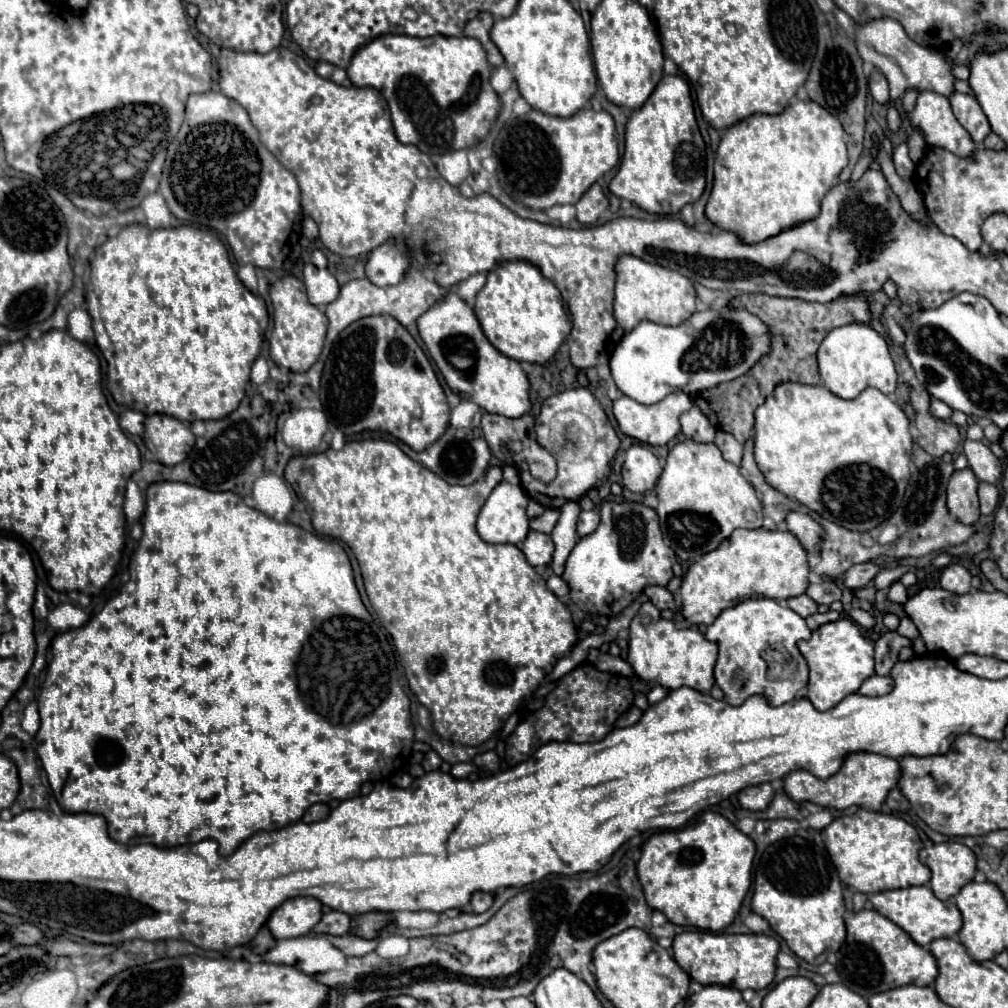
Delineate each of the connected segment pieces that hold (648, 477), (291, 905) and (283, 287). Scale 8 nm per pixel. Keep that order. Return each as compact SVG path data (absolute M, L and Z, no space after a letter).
M632 445L626 451L622 465L622 485L634 493L652 491L662 473L658 457L642 445Z
M294 897L284 901L268 919L276 939L302 937L322 919L322 903L314 897Z
M286 275L278 279L270 287L270 299L273 308L273 332L269 339L270 356L279 366L285 367L294 373L304 373L308 371L320 357L326 329L328 329L328 319L324 313L308 301L304 283L296 279L294 275Z

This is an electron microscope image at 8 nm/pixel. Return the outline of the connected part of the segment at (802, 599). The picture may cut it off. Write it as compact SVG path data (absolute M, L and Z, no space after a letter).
M798 595L798 597L792 597L786 601L786 605L796 611L800 617L808 617L812 613L818 611L818 603L814 603L808 595Z

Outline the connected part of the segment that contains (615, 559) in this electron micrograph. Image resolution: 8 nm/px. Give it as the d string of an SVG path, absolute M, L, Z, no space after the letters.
M610 501L602 507L598 529L582 537L568 555L562 579L570 587L570 599L582 611L614 617L648 585L666 585L674 563L676 553L664 543L654 509L634 501Z

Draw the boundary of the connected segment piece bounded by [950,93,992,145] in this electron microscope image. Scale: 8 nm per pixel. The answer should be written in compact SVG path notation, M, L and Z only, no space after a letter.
M954 93L950 97L950 103L960 125L970 133L972 141L980 145L986 139L986 135L992 131L980 103L972 95L962 95L962 93Z

